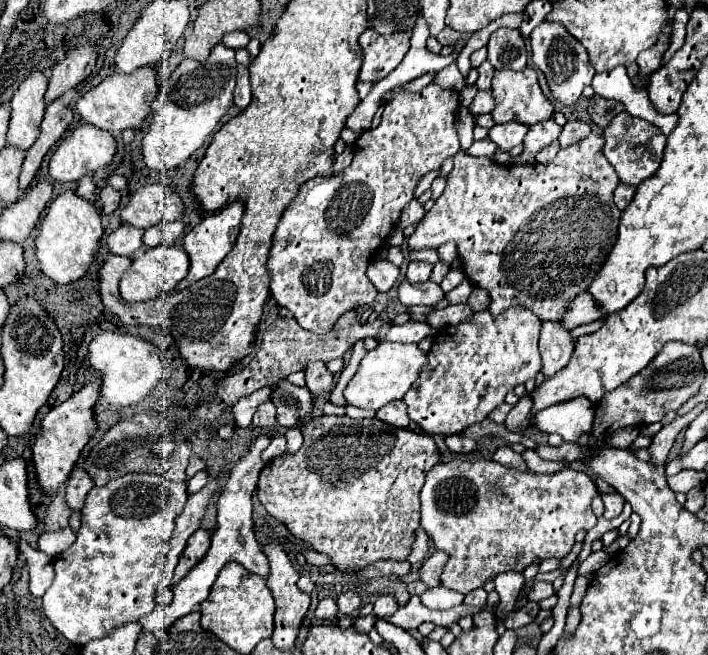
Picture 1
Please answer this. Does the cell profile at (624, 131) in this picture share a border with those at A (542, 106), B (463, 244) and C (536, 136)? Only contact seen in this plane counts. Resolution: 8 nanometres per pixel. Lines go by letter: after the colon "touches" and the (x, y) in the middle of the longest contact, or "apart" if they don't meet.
A: apart
B: touches (608, 159)
C: apart

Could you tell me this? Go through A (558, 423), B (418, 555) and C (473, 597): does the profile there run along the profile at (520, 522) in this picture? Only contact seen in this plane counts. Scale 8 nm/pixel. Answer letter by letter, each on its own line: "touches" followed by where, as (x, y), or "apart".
A: apart
B: touches (427, 534)
C: touches (473, 589)

